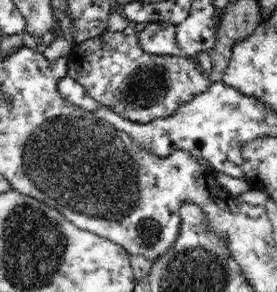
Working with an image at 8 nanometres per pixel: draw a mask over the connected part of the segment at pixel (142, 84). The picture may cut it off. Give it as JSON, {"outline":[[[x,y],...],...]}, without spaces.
{"outline":[[[129,25],[125,30],[106,30],[96,38],[86,39],[85,42],[73,45],[68,54],[69,76],[83,85],[92,99],[110,108],[114,113],[134,123],[150,123],[156,118],[174,115],[178,107],[194,99],[195,95],[208,89],[211,84],[206,72],[199,66],[195,56],[179,57],[173,55],[150,55],[139,44],[139,27]]]}

